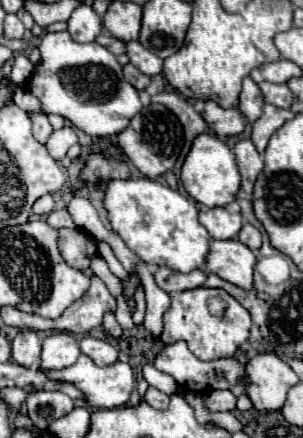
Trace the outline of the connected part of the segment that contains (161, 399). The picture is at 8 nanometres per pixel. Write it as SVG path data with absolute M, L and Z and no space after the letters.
M150 386L146 390L146 394L144 394L144 402L150 404L152 408L156 408L156 410L166 410L168 408L168 402L170 402L170 396L164 394L164 392L160 392L158 388L152 388Z

